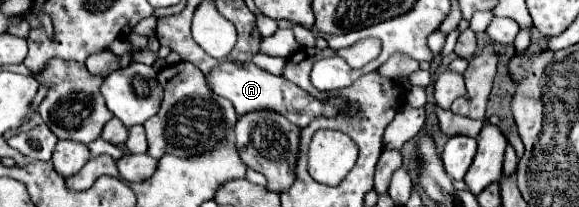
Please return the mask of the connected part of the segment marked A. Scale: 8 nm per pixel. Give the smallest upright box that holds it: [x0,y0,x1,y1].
[206,63,360,127]

